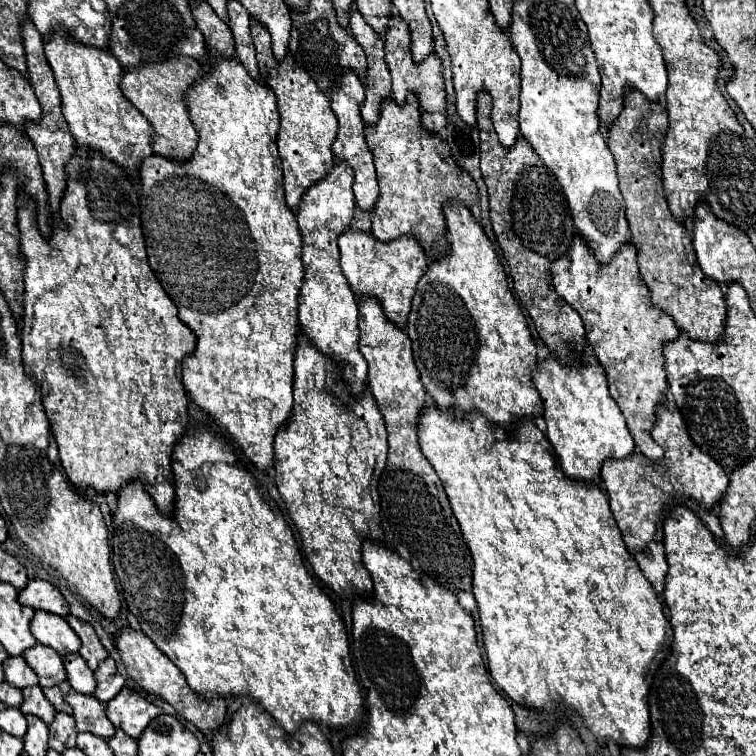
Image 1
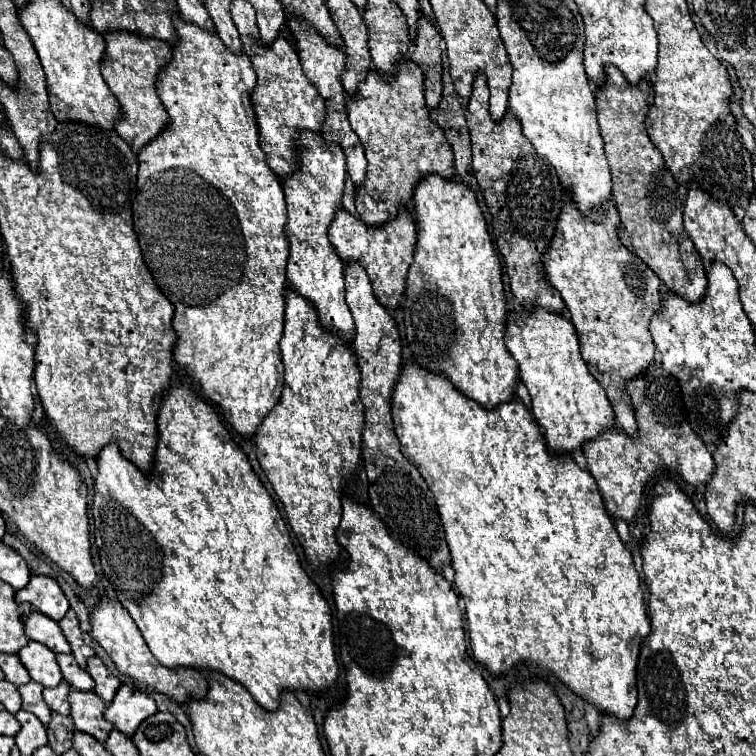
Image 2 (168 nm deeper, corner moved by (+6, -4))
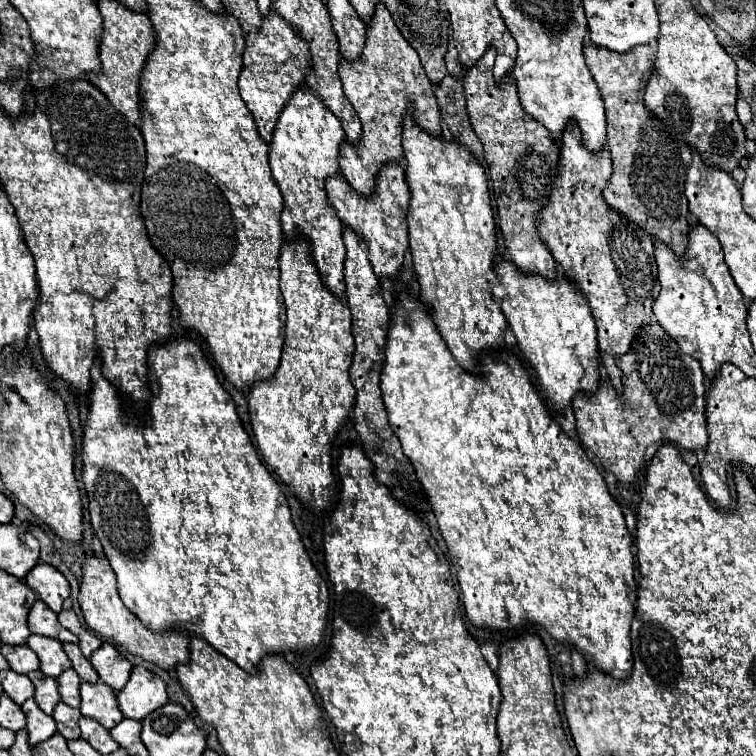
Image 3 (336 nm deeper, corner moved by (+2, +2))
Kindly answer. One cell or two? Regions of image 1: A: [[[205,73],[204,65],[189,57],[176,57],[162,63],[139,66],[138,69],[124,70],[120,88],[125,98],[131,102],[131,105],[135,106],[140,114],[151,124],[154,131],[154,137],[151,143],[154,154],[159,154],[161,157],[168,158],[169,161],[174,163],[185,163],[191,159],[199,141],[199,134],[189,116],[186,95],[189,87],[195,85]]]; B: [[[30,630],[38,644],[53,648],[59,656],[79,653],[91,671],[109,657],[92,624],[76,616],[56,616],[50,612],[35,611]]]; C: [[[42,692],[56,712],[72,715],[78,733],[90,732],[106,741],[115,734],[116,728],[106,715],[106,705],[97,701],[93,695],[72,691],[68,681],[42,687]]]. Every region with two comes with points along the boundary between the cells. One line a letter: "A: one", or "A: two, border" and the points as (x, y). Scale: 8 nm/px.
A: one
B: two, border (66, 617), (68, 625), (79, 639), (80, 646), (77, 650), (78, 652)
C: two, border (71, 691), (63, 699), (71, 709), (72, 714)

